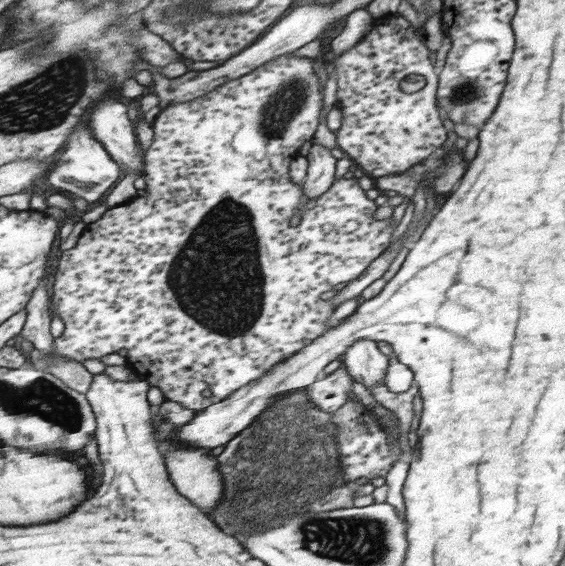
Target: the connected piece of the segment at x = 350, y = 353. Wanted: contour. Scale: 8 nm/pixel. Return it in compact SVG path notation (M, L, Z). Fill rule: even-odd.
M355 341L340 357L341 366L355 382L370 388L378 382L385 382L388 357L383 355L373 341Z

